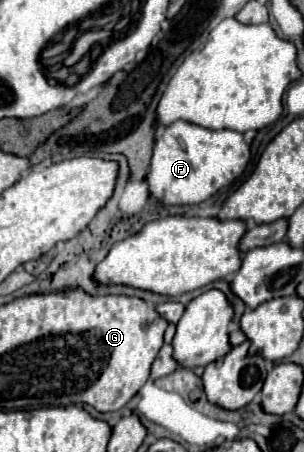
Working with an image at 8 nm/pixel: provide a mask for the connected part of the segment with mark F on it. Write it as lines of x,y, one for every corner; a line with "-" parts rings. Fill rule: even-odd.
176,121
172,125
164,127
164,133
156,141
152,165
146,175
148,185
150,185
150,195
166,205
194,205
194,203
206,201
218,189
239,179
247,169
248,161
251,161
250,146
244,141
242,133
228,131
228,129
210,131
206,127
200,127
200,125
194,125
188,121

